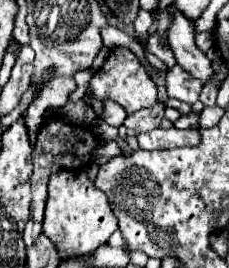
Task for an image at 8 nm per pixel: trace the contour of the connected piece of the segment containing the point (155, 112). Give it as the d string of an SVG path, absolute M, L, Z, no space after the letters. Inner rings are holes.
M154 104L150 108L142 108L142 110L126 116L124 126L132 128L134 132L150 132L160 126L162 118L164 118L164 104Z

